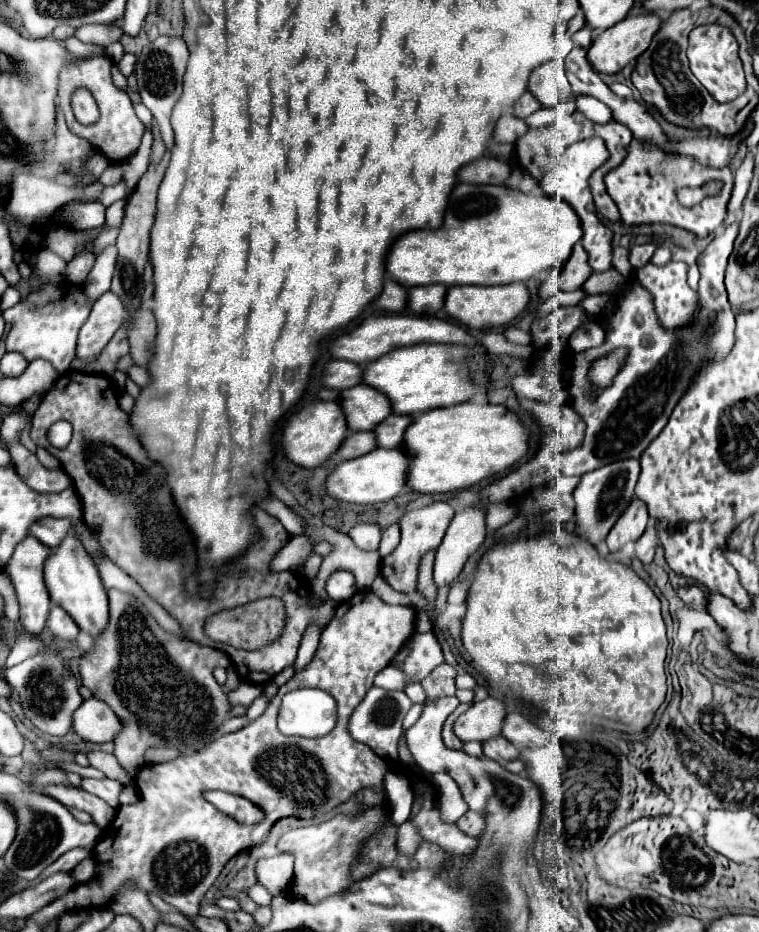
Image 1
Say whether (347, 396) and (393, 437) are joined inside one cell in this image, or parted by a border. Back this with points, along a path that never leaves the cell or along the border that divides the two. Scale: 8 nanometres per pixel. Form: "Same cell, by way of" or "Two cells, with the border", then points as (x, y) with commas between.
Two cells, with the border (375, 431), (375, 428), (378, 428), (379, 424), (382, 424), (383, 420), (386, 420), (393, 413)

